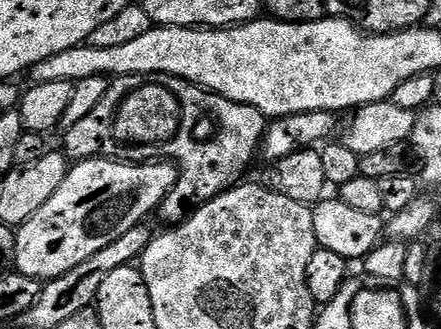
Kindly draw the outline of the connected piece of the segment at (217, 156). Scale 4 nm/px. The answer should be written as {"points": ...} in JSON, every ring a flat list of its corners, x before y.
{"points":[[159,75,159,83,171,85,171,93,175,93,175,103,177,103,177,111,179,111,179,119,177,119,179,125,175,127,175,135,169,141,165,141,163,145,159,145,159,151,143,149,141,145,133,147,133,155,137,155,137,163,172,161,177,168,176,187,185,187,185,183,193,183,193,187,197,187,197,191,189,191,189,195,193,195,193,205,209,202,205,191,214,191,220,195,221,192,238,186,239,180,242,178,240,175,244,171,249,171,251,164,245,160,245,153,241,153,241,149,231,149,231,133,221,133,221,137,215,139,213,145,209,145,205,141,193,145,193,133,190,128,193,121,197,121,205,111,217,113,223,121,227,117,231,119,229,99,222,95,214,95,212,91,197,87,186,79,180,79,174,75]]}

